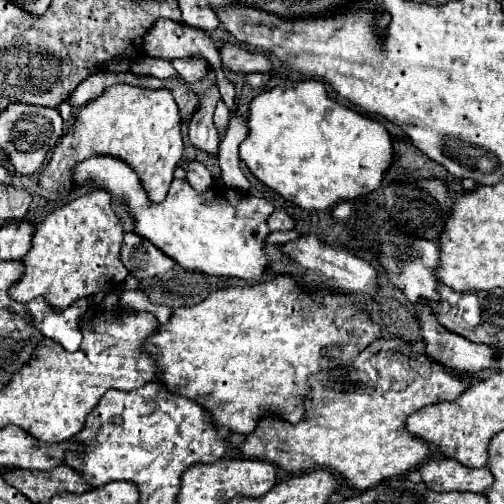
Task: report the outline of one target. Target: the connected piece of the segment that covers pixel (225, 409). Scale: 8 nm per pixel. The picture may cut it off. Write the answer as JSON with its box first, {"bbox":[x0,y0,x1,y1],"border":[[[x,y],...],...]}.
{"bbox":[144,276,380,434],"border":[[[276,276],[252,286],[226,288],[212,292],[206,300],[194,306],[172,310],[168,324],[144,342],[144,352],[152,356],[158,368],[158,380],[172,392],[194,400],[210,412],[212,424],[238,434],[250,434],[260,414],[276,412],[288,422],[304,418],[304,394],[308,392],[306,378],[310,374],[336,368],[354,360],[372,340],[380,338],[380,328],[370,322],[368,314],[344,296],[320,290],[306,294],[290,276]]]}

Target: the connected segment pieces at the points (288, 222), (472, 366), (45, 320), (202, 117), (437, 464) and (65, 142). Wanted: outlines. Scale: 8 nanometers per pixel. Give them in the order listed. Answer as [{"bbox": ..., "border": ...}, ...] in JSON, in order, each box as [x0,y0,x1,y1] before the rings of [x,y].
[{"bbox":[268,210,294,232],"border":[[[274,210],[272,216],[268,218],[268,226],[270,226],[270,232],[288,232],[294,228],[294,220],[284,212],[284,210]]]},{"bbox":[416,300,492,374],"border":[[[424,300],[418,306],[416,318],[426,342],[426,354],[432,356],[432,350],[440,350],[440,358],[436,360],[438,364],[470,374],[492,368],[492,348],[486,344],[474,344],[458,334],[444,330]]]},{"bbox":[26,298,88,352],"border":[[[36,298],[26,304],[26,312],[32,320],[32,326],[40,330],[42,336],[58,342],[68,352],[76,352],[80,348],[82,334],[78,330],[78,320],[86,312],[86,308],[88,302],[84,298],[76,300],[72,306],[68,306],[62,312],[54,312],[44,302],[44,298]]]},{"bbox":[188,86,220,156],"border":[[[216,86],[208,88],[200,100],[200,108],[196,110],[196,114],[192,116],[192,120],[188,124],[190,142],[198,150],[206,152],[208,156],[216,156],[220,144],[220,136],[212,124],[212,114],[214,114],[218,100],[220,100],[218,88]]]},{"bbox":[420,458,492,494],"border":[[[450,458],[428,460],[420,466],[422,482],[434,492],[452,492],[452,490],[468,490],[476,494],[484,494],[492,484],[492,474],[488,468],[464,468],[460,462]]]},{"bbox":[38,84,184,202],"border":[[[114,84],[80,110],[76,122],[54,148],[48,166],[40,172],[38,184],[44,190],[56,188],[60,192],[70,192],[74,188],[72,170],[76,164],[92,156],[112,156],[134,168],[150,202],[162,202],[168,194],[172,172],[184,152],[180,126],[178,106],[168,90]]]}]

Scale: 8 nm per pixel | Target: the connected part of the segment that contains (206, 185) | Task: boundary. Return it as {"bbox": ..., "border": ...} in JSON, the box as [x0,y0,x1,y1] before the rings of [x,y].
{"bbox":[186,162,212,192],"border":[[[190,162],[186,168],[186,180],[192,184],[196,192],[206,192],[212,188],[212,174],[202,162]]]}

